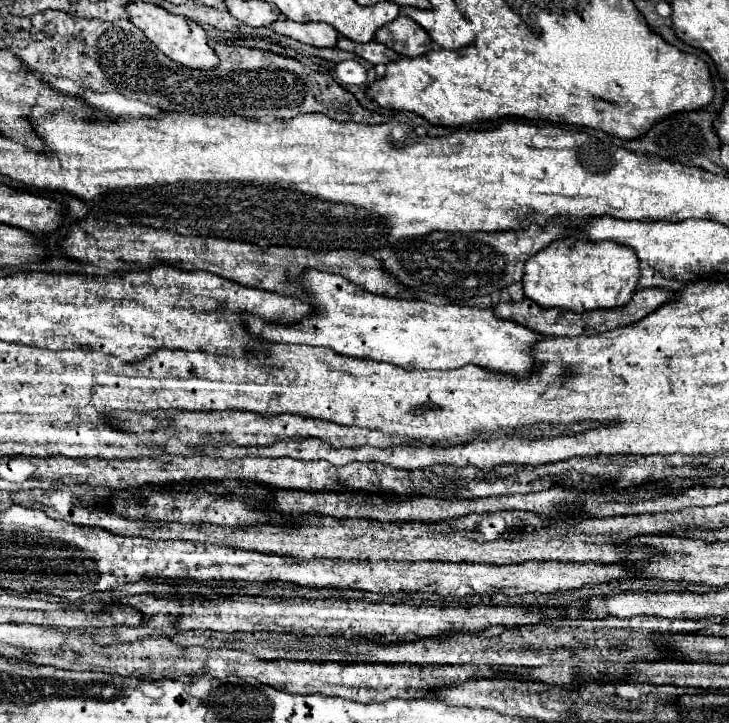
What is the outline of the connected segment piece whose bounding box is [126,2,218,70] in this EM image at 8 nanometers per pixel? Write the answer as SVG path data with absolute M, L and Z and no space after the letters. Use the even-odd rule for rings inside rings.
M132 2L126 6L126 12L128 12L128 20L134 22L134 26L140 28L148 36L148 40L152 40L156 48L164 52L168 58L172 58L174 62L188 68L196 68L196 70L210 70L218 64L218 56L210 48L204 28L198 26L196 22L190 22L184 16L174 16L166 12L164 8L150 2Z

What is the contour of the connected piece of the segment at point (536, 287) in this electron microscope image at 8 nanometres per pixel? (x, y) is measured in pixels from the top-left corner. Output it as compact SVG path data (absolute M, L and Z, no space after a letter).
M562 238L526 262L522 284L524 296L544 308L584 312L628 304L638 286L638 278L640 264L632 248L614 242L582 242L576 238Z

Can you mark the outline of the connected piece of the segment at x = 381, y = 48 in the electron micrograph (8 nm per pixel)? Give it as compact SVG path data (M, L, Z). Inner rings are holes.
M342 34L338 36L338 44L336 44L336 46L338 46L340 50L352 52L352 54L364 58L364 60L370 62L370 64L388 64L388 62L400 58L394 50L386 48L386 46L380 44L380 42L366 42L366 44L358 44L358 42L352 42L352 40L344 38Z

